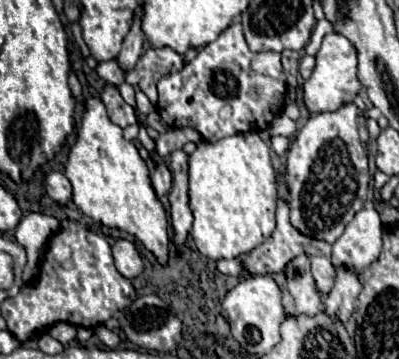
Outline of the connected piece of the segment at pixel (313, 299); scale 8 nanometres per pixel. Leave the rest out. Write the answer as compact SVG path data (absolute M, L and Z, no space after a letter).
M301 254L287 264L285 276L287 284L283 292L283 308L287 316L315 316L315 312L323 310L321 296L311 276L311 258L307 254Z

